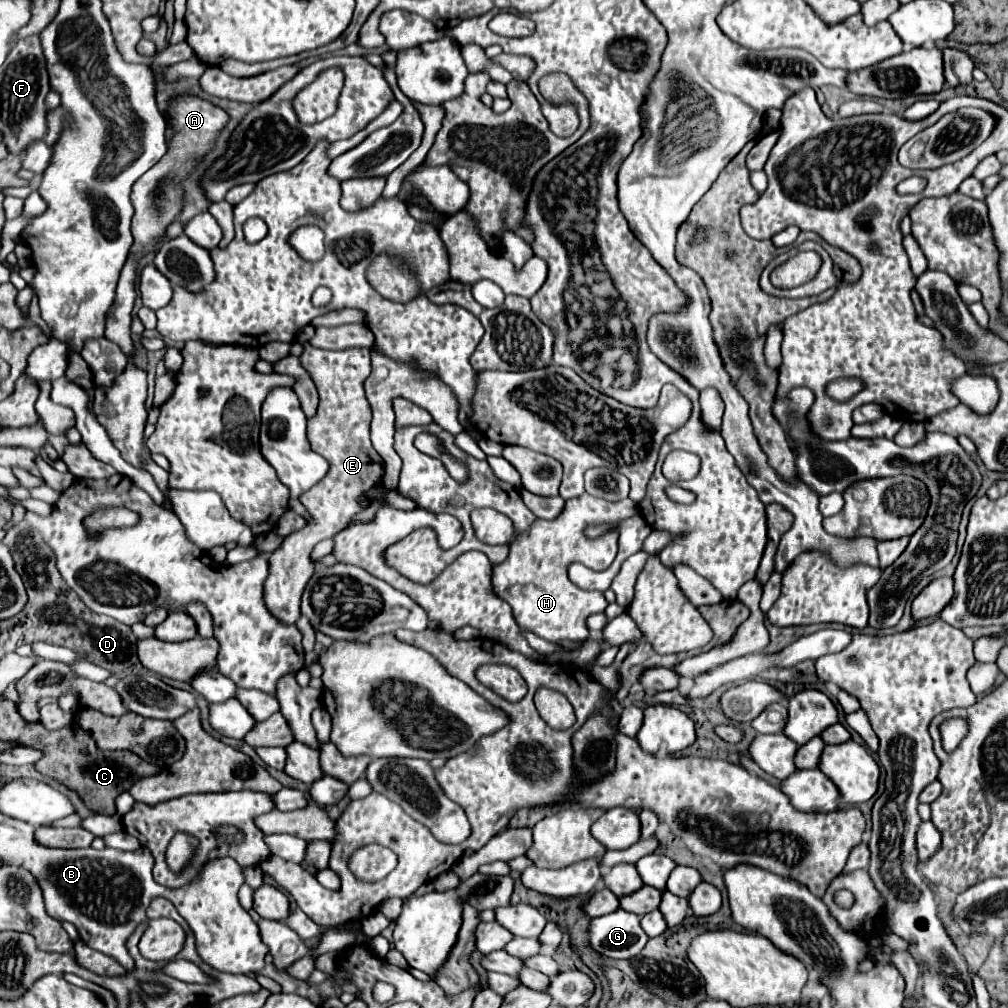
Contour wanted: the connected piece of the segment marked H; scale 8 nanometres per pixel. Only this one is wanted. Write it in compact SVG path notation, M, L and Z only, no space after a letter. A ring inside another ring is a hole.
M584 493L580 497L568 499L564 503L562 513L556 519L552 519L552 521L538 519L526 531L518 533L514 529L512 521L506 519L506 515L498 513L494 509L474 509L472 511L472 527L476 531L476 537L484 543L508 543L508 547L510 547L510 553L508 553L506 561L492 567L492 593L496 597L504 599L512 607L514 619L522 629L532 631L534 635L538 635L546 641L552 641L552 643L558 643L562 639L586 641L588 635L590 635L590 631L586 627L586 617L592 615L592 613L604 611L608 601L604 599L604 593L600 593L600 591L584 591L584 589L576 587L568 579L568 567L572 563L582 563L586 567L598 569L598 571L608 569L610 563L616 557L616 551L618 551L618 531L616 531L616 527L606 531L606 535L600 535L600 537L594 537L594 539L586 537L584 531L590 525L618 525L620 521L624 521L630 515L636 515L636 513L640 513L640 507L632 499L622 499L622 501L612 503L612 501L604 501L604 499L598 499L598 497L592 497L592 495Z

